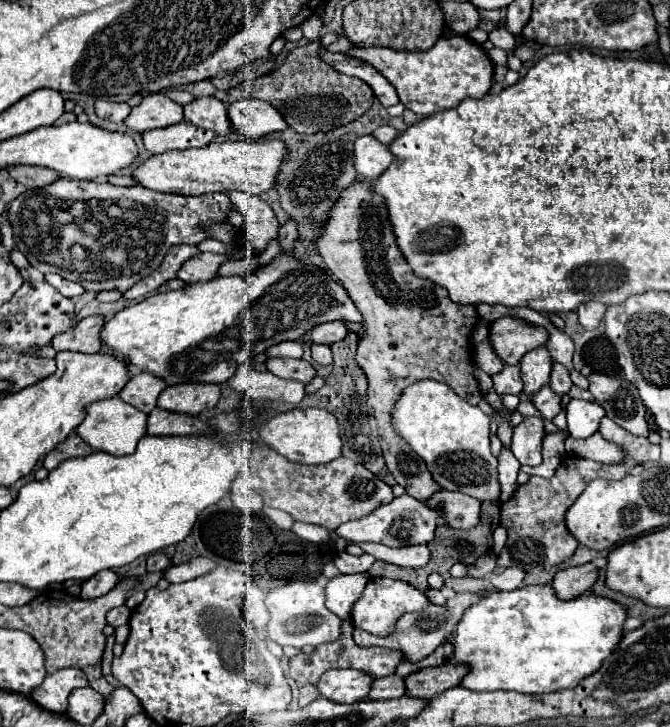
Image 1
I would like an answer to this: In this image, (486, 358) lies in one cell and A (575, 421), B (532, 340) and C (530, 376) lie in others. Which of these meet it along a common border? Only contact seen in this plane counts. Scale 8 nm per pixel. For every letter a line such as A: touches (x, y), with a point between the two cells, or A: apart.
A: apart
B: touches (495, 352)
C: apart

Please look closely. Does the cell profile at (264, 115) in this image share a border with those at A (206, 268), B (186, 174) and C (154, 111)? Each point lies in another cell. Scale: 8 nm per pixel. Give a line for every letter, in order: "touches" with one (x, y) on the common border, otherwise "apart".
A: apart
B: touches (254, 139)
C: apart

